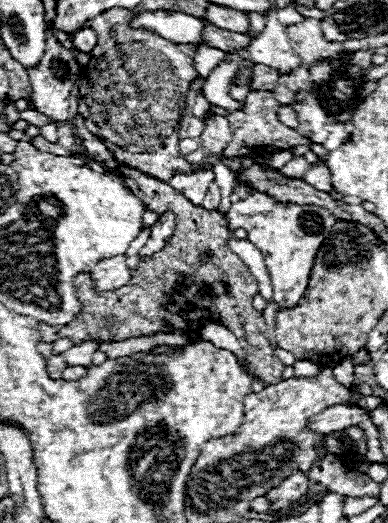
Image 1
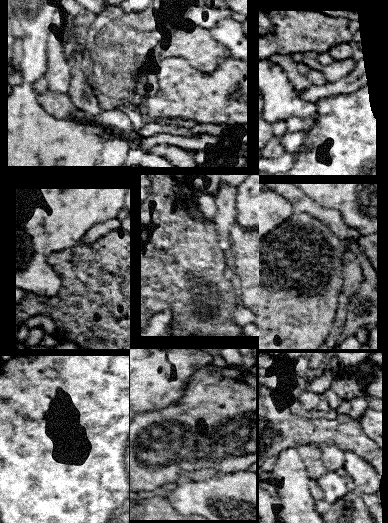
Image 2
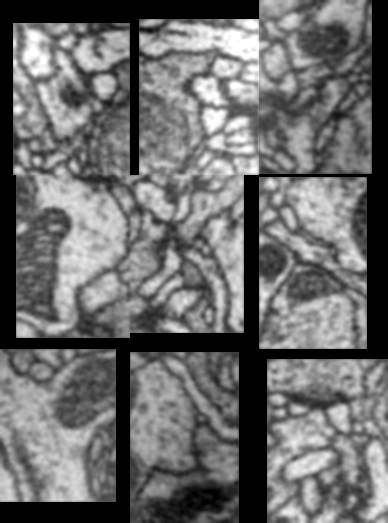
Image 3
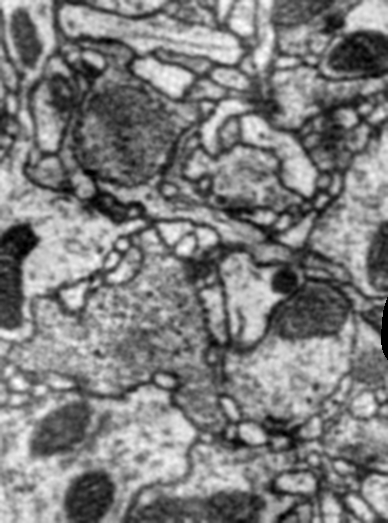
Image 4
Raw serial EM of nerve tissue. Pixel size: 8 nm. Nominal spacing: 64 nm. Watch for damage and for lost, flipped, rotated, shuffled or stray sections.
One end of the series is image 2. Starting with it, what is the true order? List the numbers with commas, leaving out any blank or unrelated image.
2, 4, 1, 3

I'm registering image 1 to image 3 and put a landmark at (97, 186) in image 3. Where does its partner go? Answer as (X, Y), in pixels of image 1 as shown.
(91, 171)

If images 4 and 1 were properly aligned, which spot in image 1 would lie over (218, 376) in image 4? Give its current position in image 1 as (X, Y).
(269, 327)

